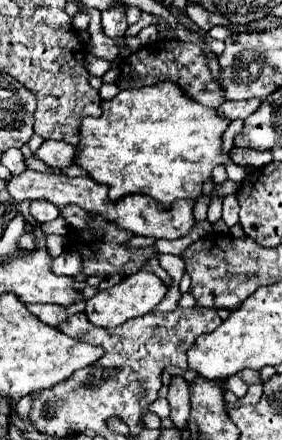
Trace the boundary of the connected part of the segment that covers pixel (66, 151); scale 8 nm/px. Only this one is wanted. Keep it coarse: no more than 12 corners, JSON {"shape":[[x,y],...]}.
{"shape":[[45,140],[33,156],[51,168],[67,168],[77,146]]}

